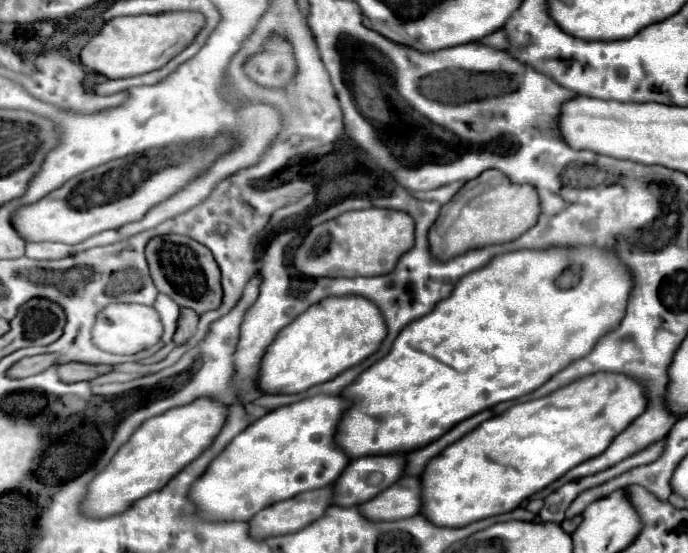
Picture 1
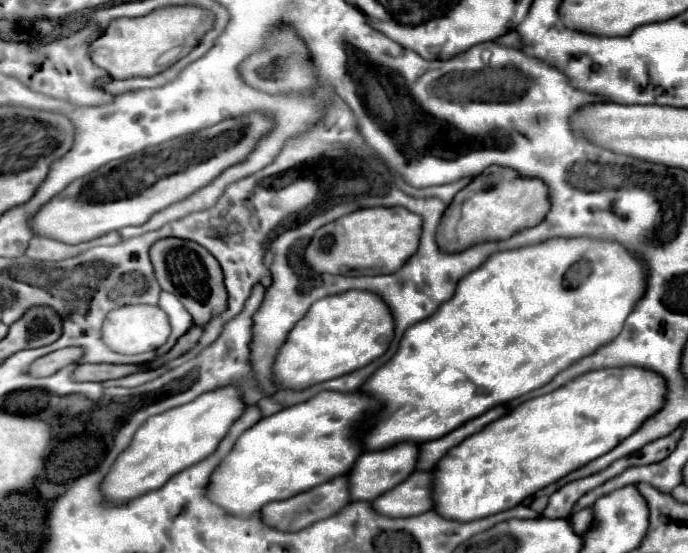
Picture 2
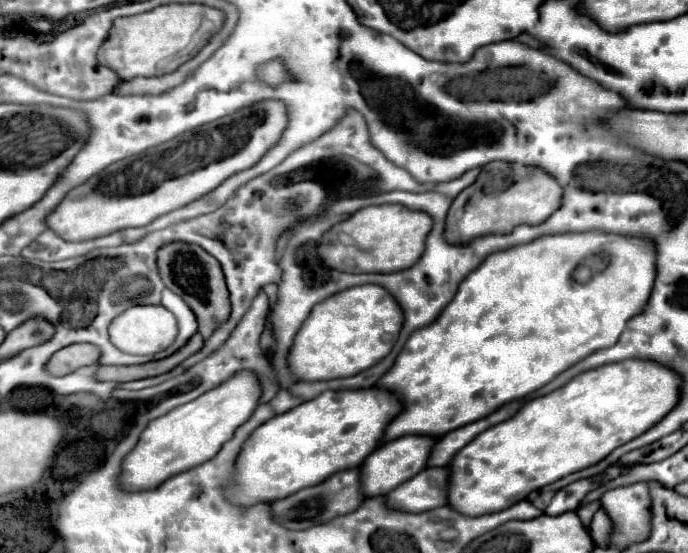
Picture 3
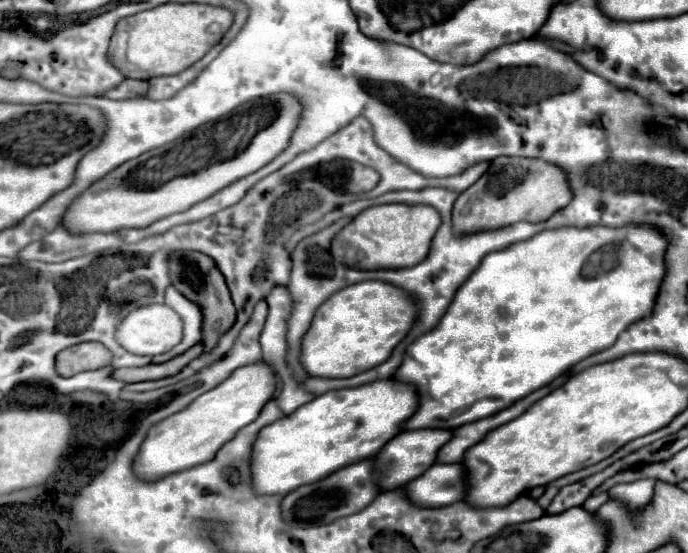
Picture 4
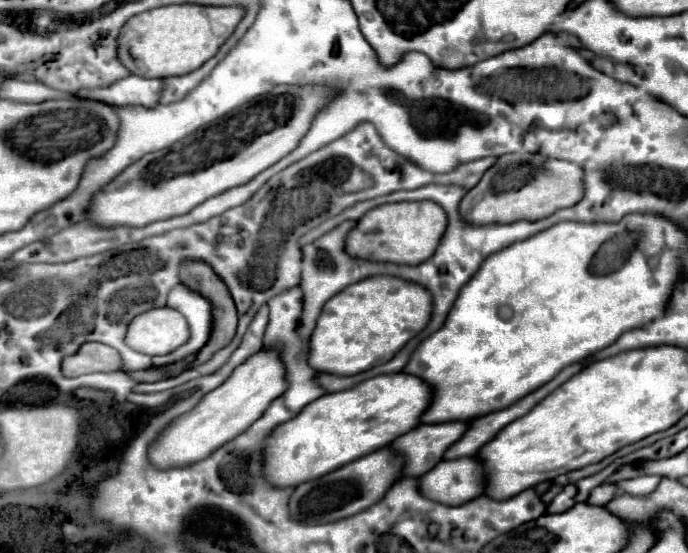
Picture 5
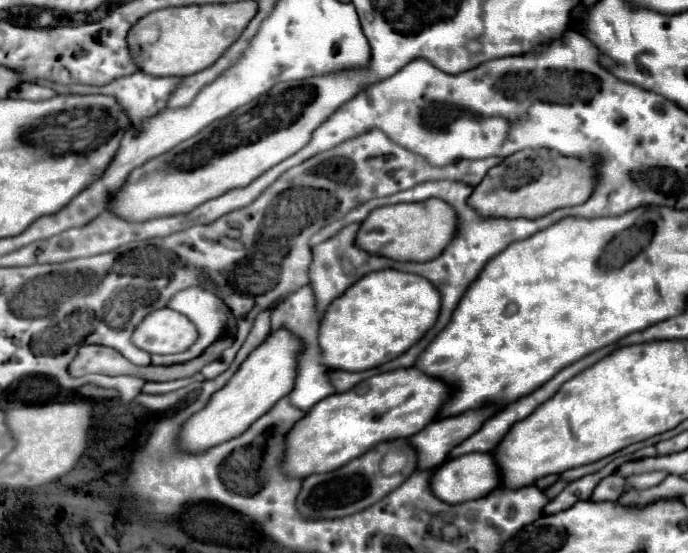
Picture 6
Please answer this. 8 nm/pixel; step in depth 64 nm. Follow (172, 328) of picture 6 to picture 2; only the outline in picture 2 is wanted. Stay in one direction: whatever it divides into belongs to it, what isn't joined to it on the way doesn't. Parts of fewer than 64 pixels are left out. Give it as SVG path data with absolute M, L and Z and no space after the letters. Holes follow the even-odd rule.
M136 304L136 306L124 306L114 310L112 314L108 314L104 328L102 328L102 336L104 342L120 354L142 354L142 352L152 352L156 348L160 348L162 344L166 344L168 336L170 336L172 328L168 322L168 316L164 310L160 310L158 306L144 306L144 304Z

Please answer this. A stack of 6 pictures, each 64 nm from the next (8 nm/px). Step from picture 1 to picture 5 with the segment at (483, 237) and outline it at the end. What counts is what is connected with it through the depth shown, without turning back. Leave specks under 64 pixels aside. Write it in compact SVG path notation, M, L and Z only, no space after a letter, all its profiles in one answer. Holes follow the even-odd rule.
M506 154L506 156L500 156L498 162L482 176L476 188L468 190L468 194L460 202L460 212L464 212L464 216L468 216L472 224L494 224L494 222L508 224L512 220L540 220L560 208L574 206L584 196L582 176L584 176L584 170L578 164L572 164L566 160L548 158L544 154Z

